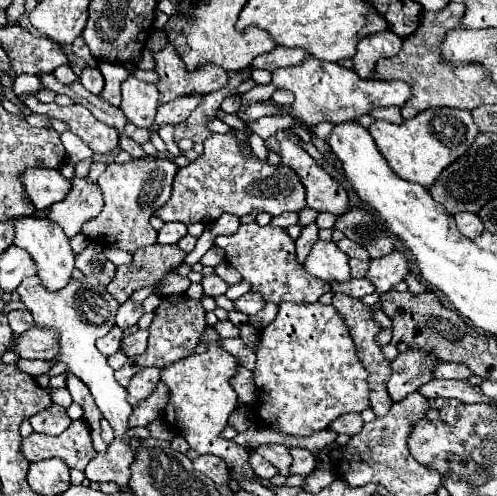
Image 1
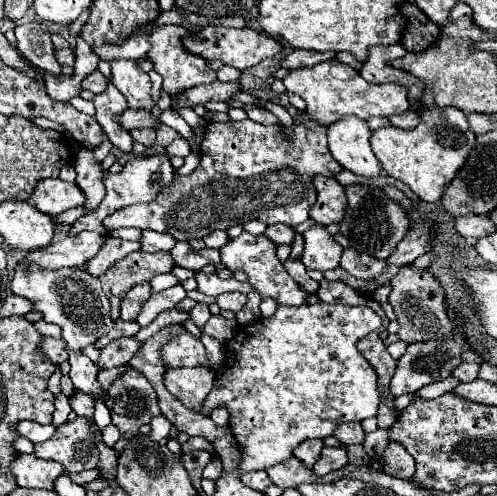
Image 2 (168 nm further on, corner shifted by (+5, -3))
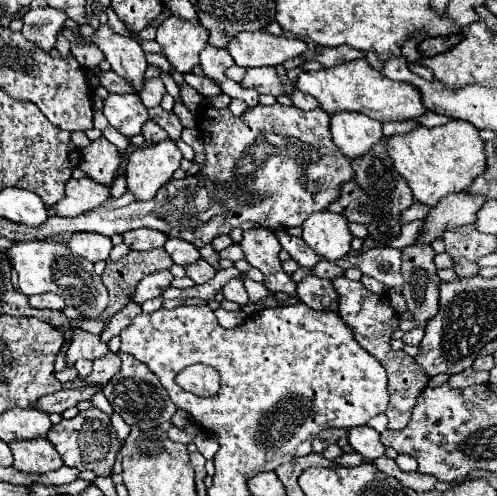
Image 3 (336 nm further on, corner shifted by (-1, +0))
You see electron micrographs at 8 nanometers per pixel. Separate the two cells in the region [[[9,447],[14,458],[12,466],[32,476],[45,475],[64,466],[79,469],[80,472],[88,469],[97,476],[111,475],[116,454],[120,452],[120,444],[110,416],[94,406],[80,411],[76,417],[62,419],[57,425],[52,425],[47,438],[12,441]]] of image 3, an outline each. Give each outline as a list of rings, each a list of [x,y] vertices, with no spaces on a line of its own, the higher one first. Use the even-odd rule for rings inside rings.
[[[91,406],[90,409],[80,411],[76,417],[62,419],[57,425],[52,425],[46,438],[63,459],[64,466],[85,471],[94,471],[97,476],[112,474],[116,454],[120,452],[117,435],[111,425],[110,416],[100,409]]]
[[[39,437],[39,440],[12,441],[9,447],[14,458],[12,466],[23,473],[29,473],[32,476],[45,475],[64,467],[63,459],[46,437]]]

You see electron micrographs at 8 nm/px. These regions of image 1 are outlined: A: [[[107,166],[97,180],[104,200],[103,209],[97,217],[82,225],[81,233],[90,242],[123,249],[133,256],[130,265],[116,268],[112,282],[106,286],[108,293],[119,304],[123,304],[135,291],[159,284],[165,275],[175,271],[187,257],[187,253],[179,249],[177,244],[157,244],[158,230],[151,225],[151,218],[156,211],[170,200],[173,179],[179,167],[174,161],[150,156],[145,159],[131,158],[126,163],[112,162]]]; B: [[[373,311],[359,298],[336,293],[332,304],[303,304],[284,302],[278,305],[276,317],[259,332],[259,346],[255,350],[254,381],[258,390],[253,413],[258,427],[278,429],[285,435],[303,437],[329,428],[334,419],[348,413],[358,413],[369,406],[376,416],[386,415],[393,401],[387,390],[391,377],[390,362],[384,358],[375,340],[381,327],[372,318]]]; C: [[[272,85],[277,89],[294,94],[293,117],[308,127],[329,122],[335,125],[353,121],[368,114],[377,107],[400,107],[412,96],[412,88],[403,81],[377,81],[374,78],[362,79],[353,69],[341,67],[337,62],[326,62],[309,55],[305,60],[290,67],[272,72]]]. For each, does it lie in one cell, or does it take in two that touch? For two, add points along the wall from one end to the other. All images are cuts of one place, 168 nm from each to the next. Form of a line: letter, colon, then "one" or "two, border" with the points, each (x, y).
A: two, border (156, 244), (140, 248), (133, 256)
B: two, border (331, 305), (346, 324), (355, 347), (355, 354), (367, 372), (369, 405)
C: one

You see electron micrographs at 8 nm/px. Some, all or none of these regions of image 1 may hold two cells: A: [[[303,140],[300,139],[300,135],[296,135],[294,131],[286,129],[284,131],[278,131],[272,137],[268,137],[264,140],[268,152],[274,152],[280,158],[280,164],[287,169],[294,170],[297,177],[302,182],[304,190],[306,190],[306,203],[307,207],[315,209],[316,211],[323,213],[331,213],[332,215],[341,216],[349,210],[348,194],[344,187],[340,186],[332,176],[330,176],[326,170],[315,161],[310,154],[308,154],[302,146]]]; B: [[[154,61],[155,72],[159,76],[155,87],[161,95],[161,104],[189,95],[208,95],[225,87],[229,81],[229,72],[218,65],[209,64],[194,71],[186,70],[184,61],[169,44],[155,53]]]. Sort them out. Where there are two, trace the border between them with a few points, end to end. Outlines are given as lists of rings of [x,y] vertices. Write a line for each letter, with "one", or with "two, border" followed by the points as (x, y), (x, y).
A: one
B: one

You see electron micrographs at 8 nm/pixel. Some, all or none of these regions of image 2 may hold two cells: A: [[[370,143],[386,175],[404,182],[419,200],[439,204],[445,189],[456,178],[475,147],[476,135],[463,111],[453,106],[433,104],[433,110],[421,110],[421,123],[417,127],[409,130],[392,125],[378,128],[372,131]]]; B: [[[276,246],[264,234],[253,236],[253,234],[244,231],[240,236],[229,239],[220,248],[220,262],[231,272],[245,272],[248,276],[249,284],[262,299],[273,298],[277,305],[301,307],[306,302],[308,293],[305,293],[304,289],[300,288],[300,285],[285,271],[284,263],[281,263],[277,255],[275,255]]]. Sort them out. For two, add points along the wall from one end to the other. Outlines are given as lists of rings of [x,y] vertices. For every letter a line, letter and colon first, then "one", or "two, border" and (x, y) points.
A: one
B: one

